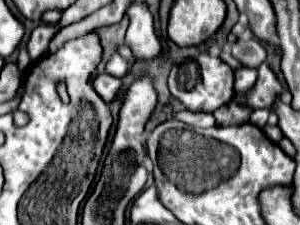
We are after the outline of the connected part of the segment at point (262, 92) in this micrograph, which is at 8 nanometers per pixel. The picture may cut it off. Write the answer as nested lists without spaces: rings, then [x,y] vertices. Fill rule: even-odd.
[[[263,63],[259,69],[259,79],[255,83],[255,87],[249,91],[247,97],[241,97],[241,95],[235,95],[235,101],[245,101],[249,107],[253,109],[261,109],[261,107],[271,107],[275,103],[275,99],[281,95],[283,91],[283,85],[281,81],[277,79],[277,75],[273,73],[273,69]]]

